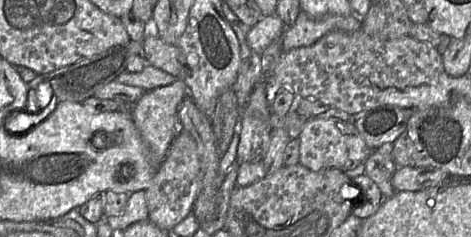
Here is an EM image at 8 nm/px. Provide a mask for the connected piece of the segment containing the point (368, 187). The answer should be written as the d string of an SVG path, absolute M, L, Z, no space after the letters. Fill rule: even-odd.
M366 174L352 178L352 184L348 187L358 196L354 197L354 208L351 214L364 220L378 211L385 198L378 185ZM352 184L356 184L356 187ZM357 188L362 190L363 195ZM355 200L361 200L361 203L355 205Z

